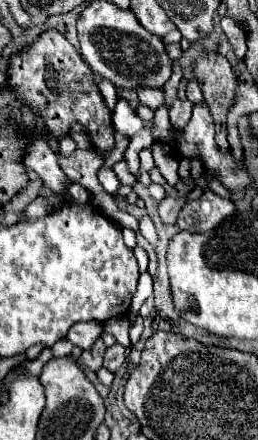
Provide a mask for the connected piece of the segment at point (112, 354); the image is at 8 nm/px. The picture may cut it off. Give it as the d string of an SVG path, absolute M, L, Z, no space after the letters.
M119 343L106 349L103 357L103 367L109 372L117 372L126 359L126 349Z

